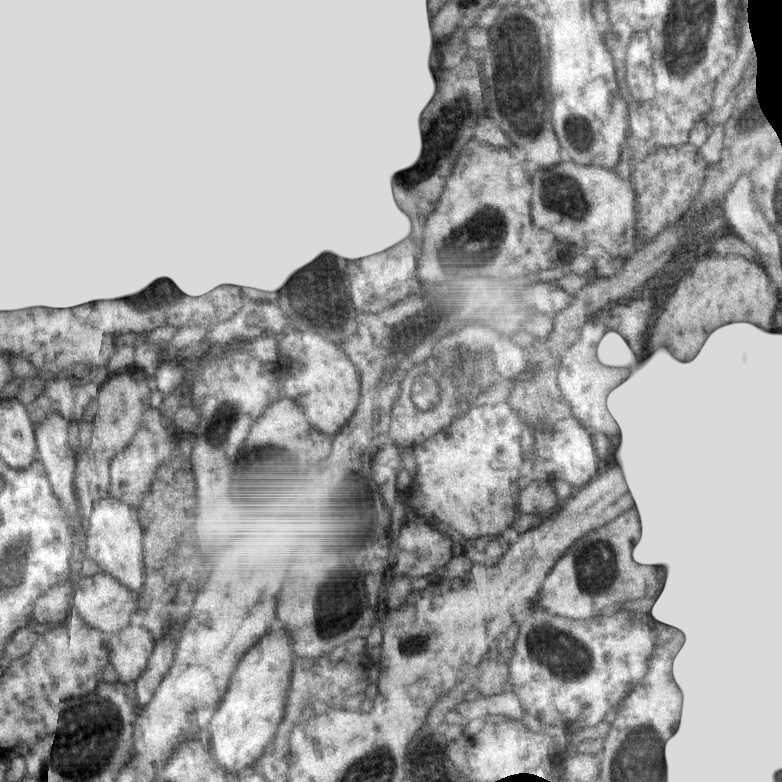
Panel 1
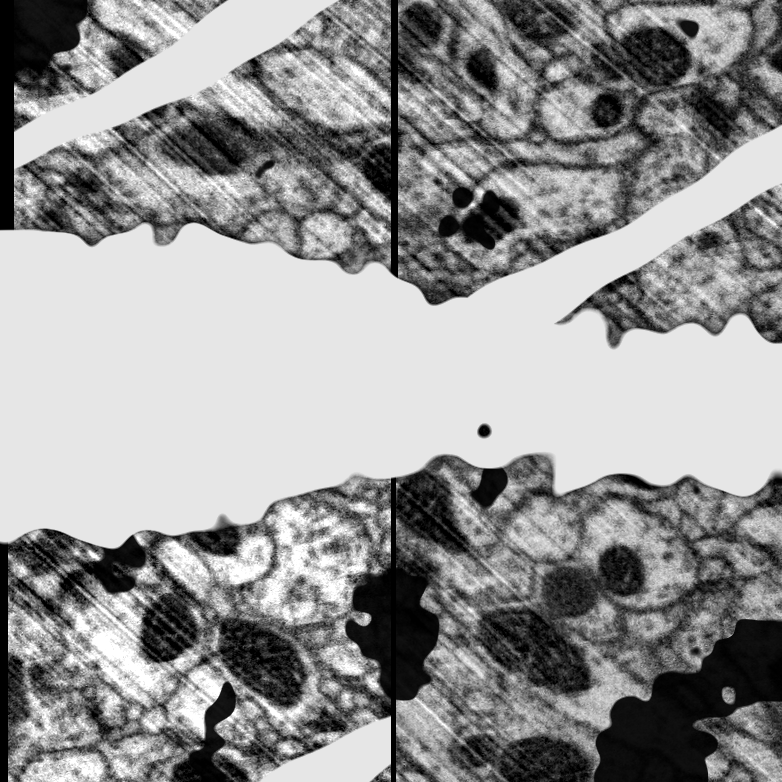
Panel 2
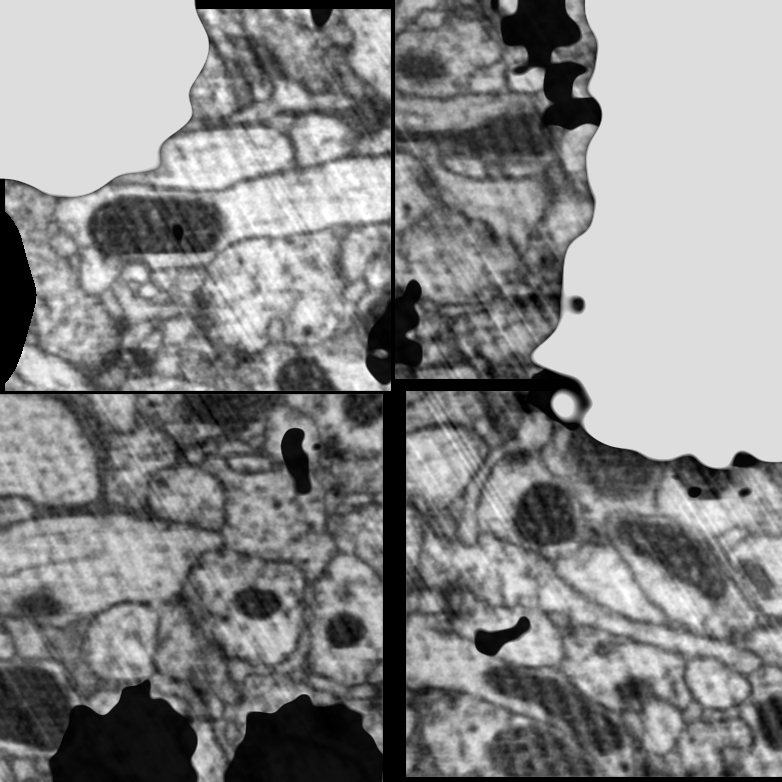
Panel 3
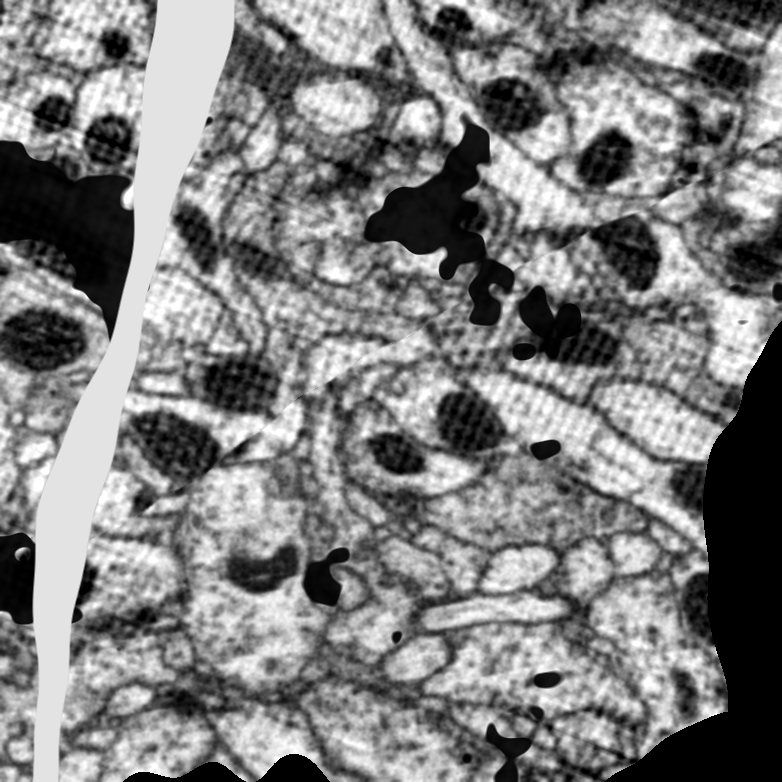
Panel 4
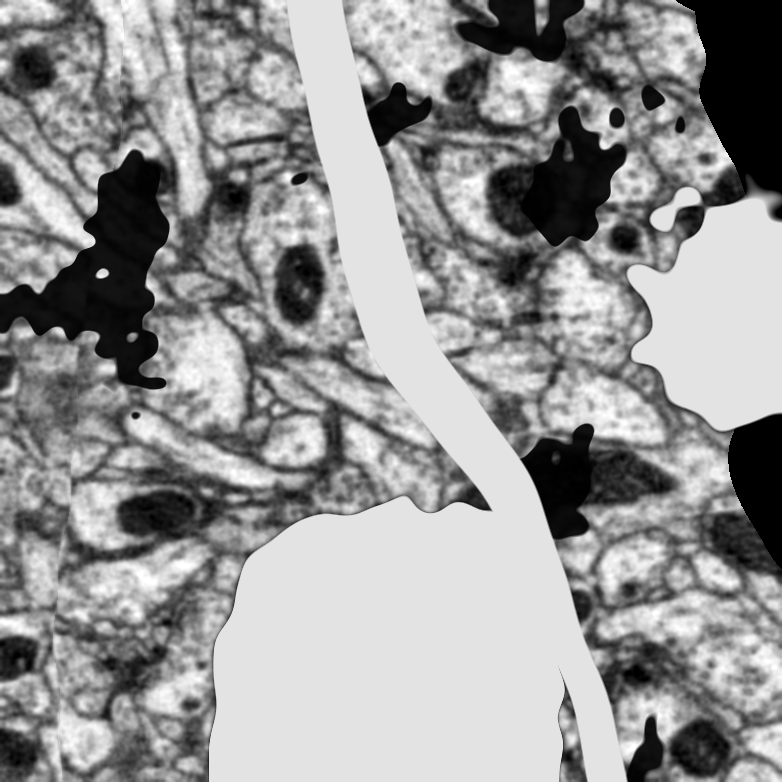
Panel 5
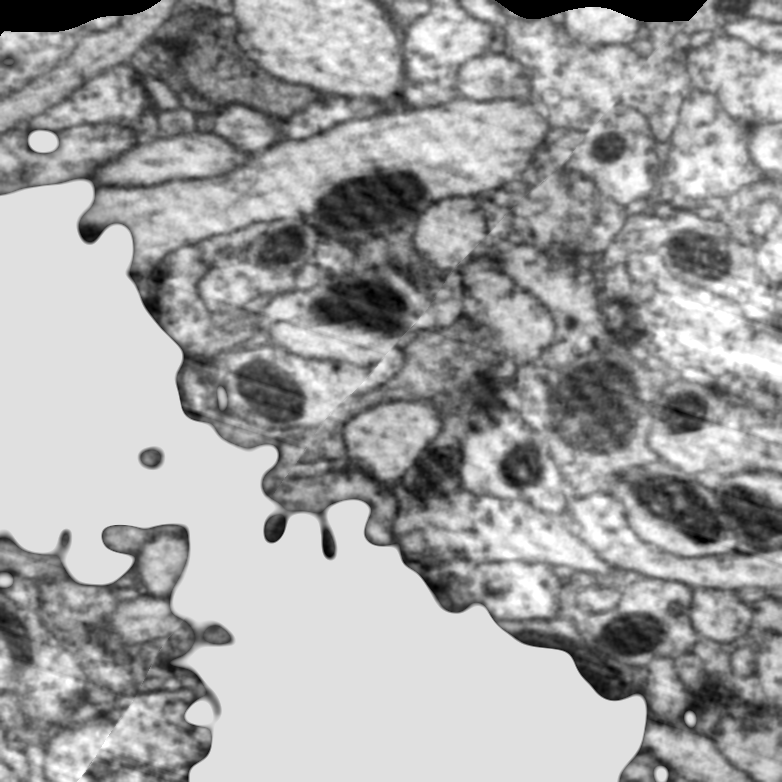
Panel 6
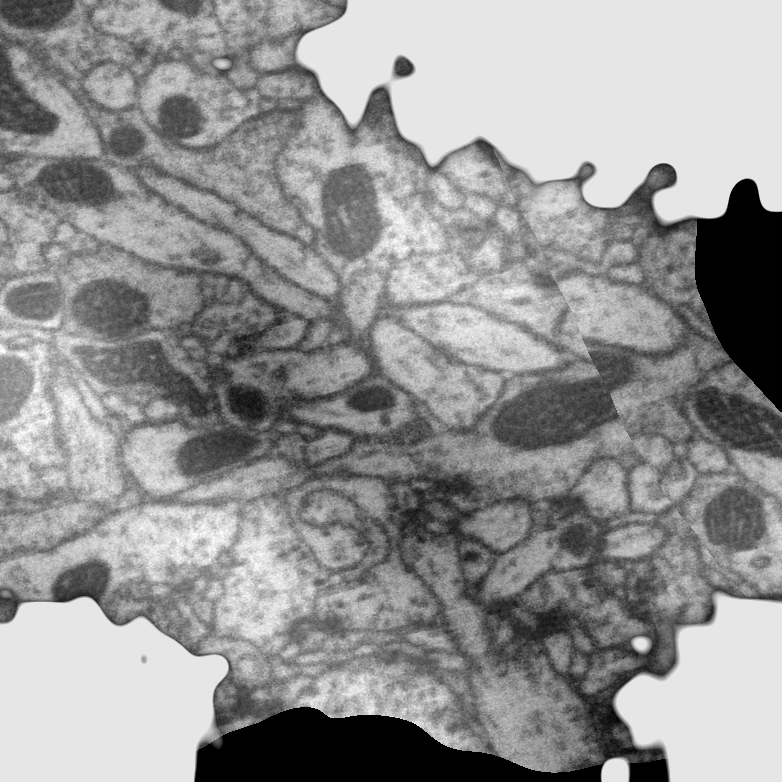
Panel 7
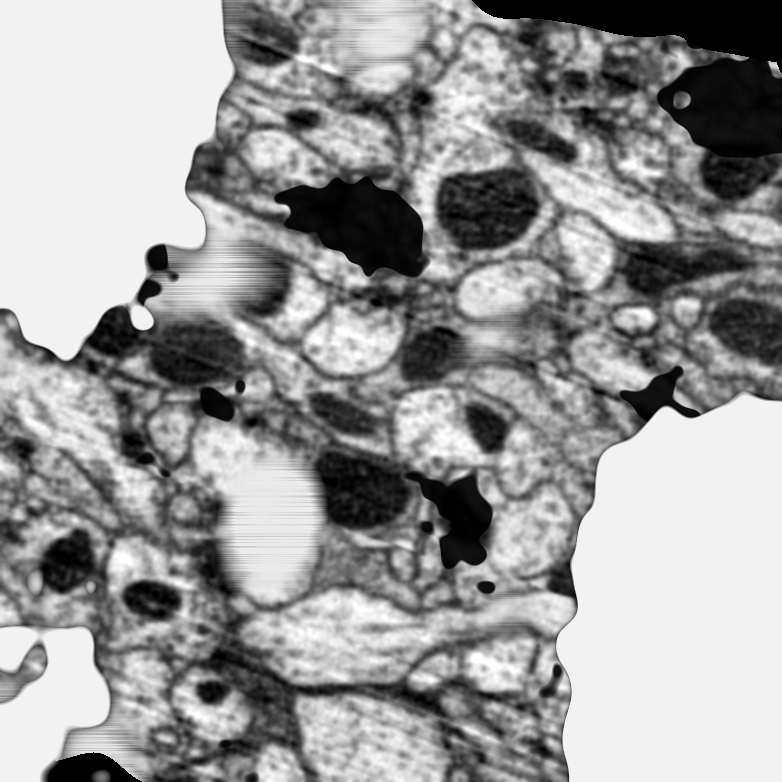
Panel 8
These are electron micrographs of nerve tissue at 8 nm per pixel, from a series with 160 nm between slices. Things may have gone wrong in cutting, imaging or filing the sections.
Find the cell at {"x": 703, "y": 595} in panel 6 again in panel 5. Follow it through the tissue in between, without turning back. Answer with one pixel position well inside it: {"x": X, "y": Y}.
{"x": 629, "y": 569}

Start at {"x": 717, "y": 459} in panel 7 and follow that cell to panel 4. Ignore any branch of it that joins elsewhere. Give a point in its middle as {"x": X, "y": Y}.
{"x": 670, "y": 542}

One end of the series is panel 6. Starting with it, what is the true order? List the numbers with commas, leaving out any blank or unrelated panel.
6, 3, 8, 1, 4, 2, 7, 5

